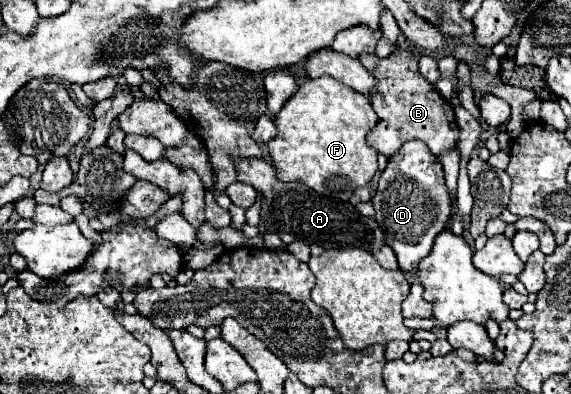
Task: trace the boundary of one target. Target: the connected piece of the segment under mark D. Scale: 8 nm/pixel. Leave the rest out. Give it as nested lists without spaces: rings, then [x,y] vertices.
[[[421,140],[405,142],[381,172],[377,192],[373,196],[375,220],[385,234],[385,242],[393,248],[401,270],[415,272],[421,258],[431,252],[433,240],[447,228],[453,212],[453,198],[445,186],[441,160]]]

